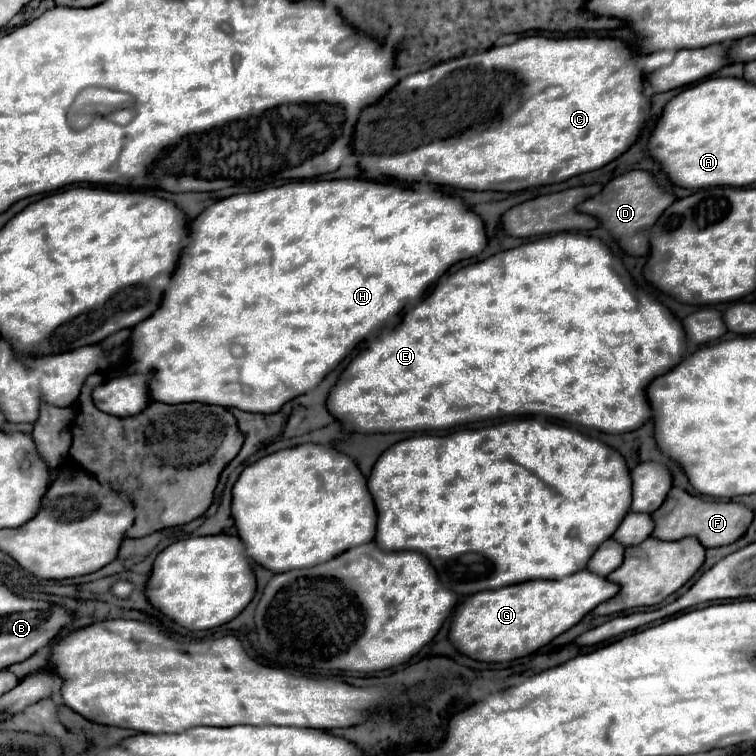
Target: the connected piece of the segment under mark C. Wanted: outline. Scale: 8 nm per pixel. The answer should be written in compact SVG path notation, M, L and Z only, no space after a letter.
M526 36L508 46L494 46L482 54L460 56L442 64L436 64L424 72L402 78L380 102L368 106L354 132L354 154L358 156L360 168L368 174L392 176L406 182L428 180L444 186L460 186L468 190L502 190L516 192L532 186L544 186L554 182L564 182L572 176L598 170L608 162L622 156L642 134L646 120L650 118L650 98L644 94L646 74L638 68L636 52L632 52L626 42L620 38L544 38L544 36Z

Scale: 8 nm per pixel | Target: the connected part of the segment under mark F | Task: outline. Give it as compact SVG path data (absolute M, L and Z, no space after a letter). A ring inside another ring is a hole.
M672 488L670 502L666 498L666 502L652 514L652 518L656 522L652 536L658 540L680 540L686 536L696 536L704 548L716 548L742 538L754 520L754 510L740 502L712 502L704 500L702 496L692 496L682 488Z

